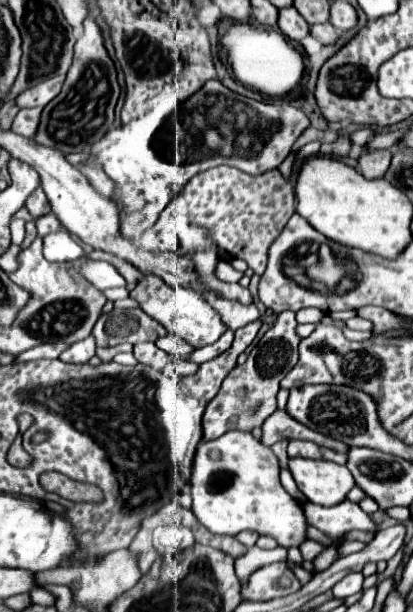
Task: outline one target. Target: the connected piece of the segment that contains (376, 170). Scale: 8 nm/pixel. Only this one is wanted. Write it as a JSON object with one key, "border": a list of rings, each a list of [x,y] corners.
{"border":[[[362,151],[358,163],[360,163],[360,173],[366,179],[380,179],[390,167],[392,153],[390,151]]]}

